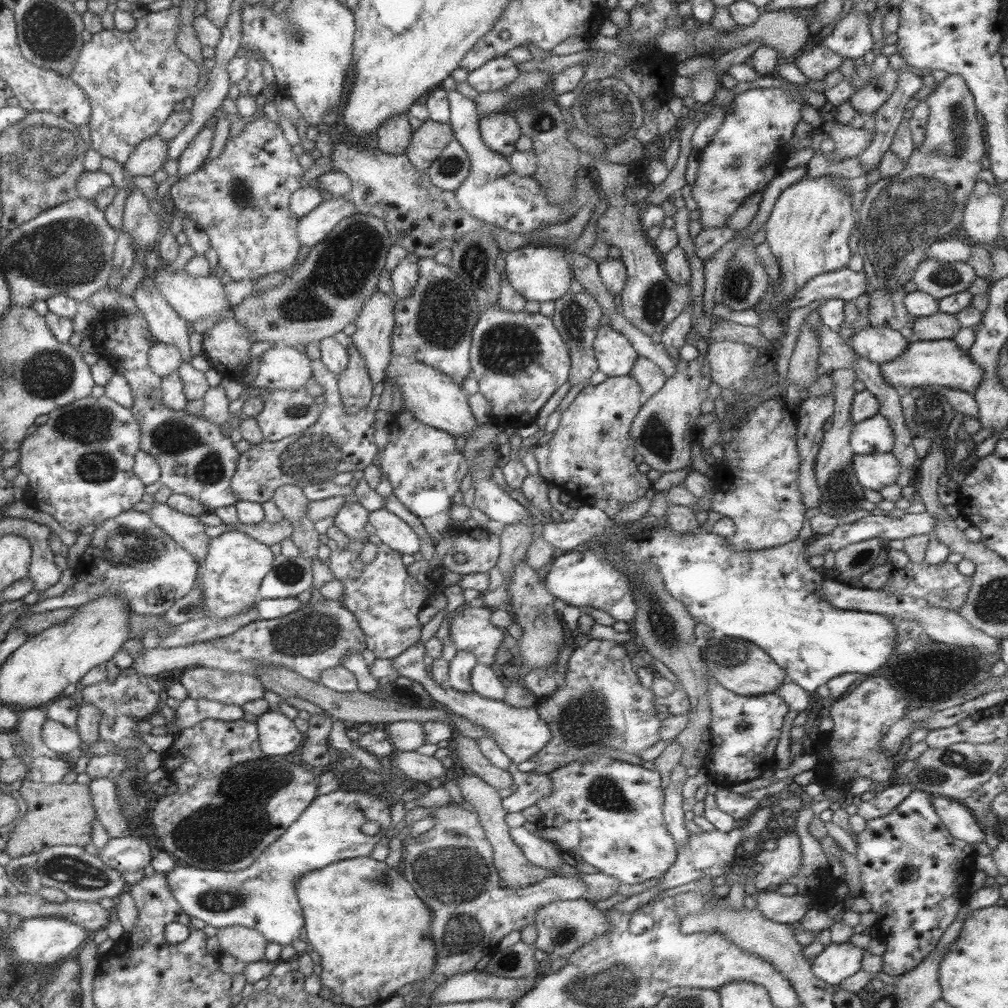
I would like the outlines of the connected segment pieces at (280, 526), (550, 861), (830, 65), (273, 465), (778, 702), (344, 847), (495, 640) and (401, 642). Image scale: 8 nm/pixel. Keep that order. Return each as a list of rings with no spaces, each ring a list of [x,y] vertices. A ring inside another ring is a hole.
[[[285,518],[278,520],[276,523],[265,522],[264,520],[257,524],[241,524],[239,521],[235,522],[236,530],[243,532],[246,536],[253,538],[256,542],[270,547],[278,544],[283,539],[289,539],[293,532],[294,526]]]
[[[522,826],[509,829],[510,837],[519,846],[523,856],[533,865],[543,870],[555,871],[563,863],[561,851],[555,850],[551,843],[534,836]]]
[[[815,44],[809,50],[799,51],[792,62],[808,80],[815,81],[836,70],[841,65],[841,58],[826,46]]]
[[[320,359],[312,361],[310,365],[312,382],[317,383],[324,391],[322,396],[325,397],[325,402],[320,406],[319,417],[298,436],[250,444],[247,451],[239,455],[230,480],[230,490],[237,501],[248,500],[262,504],[270,499],[278,486],[291,484],[304,487],[311,482],[329,481],[339,472],[363,470],[373,462],[373,458],[379,457],[381,449],[373,441],[375,411],[361,408],[353,416],[343,412],[336,375],[329,372]]]
[[[717,682],[708,684],[710,721],[708,732],[710,735],[710,748],[706,754],[702,769],[708,778],[718,787],[739,784],[758,778],[764,771],[774,768],[774,750],[781,733],[783,716],[790,710],[780,697],[770,696],[741,696],[723,688]]]
[[[338,789],[329,794],[317,795],[303,810],[303,813],[285,829],[262,853],[244,870],[206,870],[178,863],[165,874],[167,887],[173,898],[179,903],[181,910],[193,918],[202,920],[216,929],[237,925],[252,928],[260,932],[267,942],[276,942],[285,946],[297,939],[304,927],[303,915],[295,895],[295,882],[305,872],[319,870],[337,859],[350,859],[367,856],[373,850],[377,841],[386,836],[390,825],[389,803],[385,799],[371,795],[368,792],[355,789]],[[366,821],[379,824],[379,832],[369,836],[361,833],[359,827]]]
[[[467,607],[452,619],[448,636],[456,650],[468,650],[476,662],[491,666],[498,660],[497,651],[503,640],[503,629],[489,620],[489,607]]]
[[[380,542],[371,563],[362,564],[357,560],[361,551],[349,551],[342,546],[329,552],[327,568],[343,586],[343,602],[347,610],[356,617],[365,637],[366,648],[375,659],[390,659],[403,652],[408,646],[419,641],[422,624],[417,619],[417,612],[427,604],[433,592],[430,583],[421,586],[412,580],[401,561],[401,553],[389,549]]]

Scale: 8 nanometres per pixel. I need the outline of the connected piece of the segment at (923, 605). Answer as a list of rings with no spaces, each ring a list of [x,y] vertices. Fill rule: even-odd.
[[[833,580],[822,582],[822,597],[824,601],[830,602],[832,605],[843,610],[856,610],[883,615],[890,614],[907,620],[917,621],[917,624],[923,627],[925,634],[933,638],[933,640],[937,640],[937,642],[945,642],[945,644],[951,644],[951,646],[973,646],[977,652],[988,654],[989,656],[1000,654],[999,639],[987,636],[982,630],[971,626],[958,612],[929,606],[927,601],[922,598],[915,598],[908,594],[894,594],[894,592],[886,594],[880,590],[871,590],[857,584],[852,585]]]

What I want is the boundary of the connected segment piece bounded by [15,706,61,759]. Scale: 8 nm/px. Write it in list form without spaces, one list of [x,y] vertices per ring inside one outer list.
[[[37,706],[33,708],[19,708],[18,723],[15,728],[18,738],[23,740],[23,743],[31,749],[31,752],[35,750],[37,755],[51,756],[51,758],[61,758],[59,754],[47,750],[43,739],[41,739],[41,729],[47,715],[43,713]]]

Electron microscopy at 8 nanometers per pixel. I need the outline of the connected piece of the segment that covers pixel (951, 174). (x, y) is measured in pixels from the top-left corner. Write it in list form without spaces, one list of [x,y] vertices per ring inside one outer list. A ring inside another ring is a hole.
[[[948,74],[925,98],[928,106],[928,119],[924,126],[924,140],[914,147],[906,158],[903,168],[893,176],[881,177],[869,185],[864,193],[861,207],[857,212],[859,256],[863,260],[865,274],[865,295],[869,297],[867,318],[870,326],[887,327],[903,335],[903,339],[912,340],[913,322],[916,320],[903,306],[905,290],[903,285],[911,281],[913,270],[921,263],[930,244],[959,233],[962,222],[962,210],[967,197],[973,192],[977,175],[983,168],[981,158],[985,153],[981,124],[975,114],[973,95],[963,79],[956,74]]]

